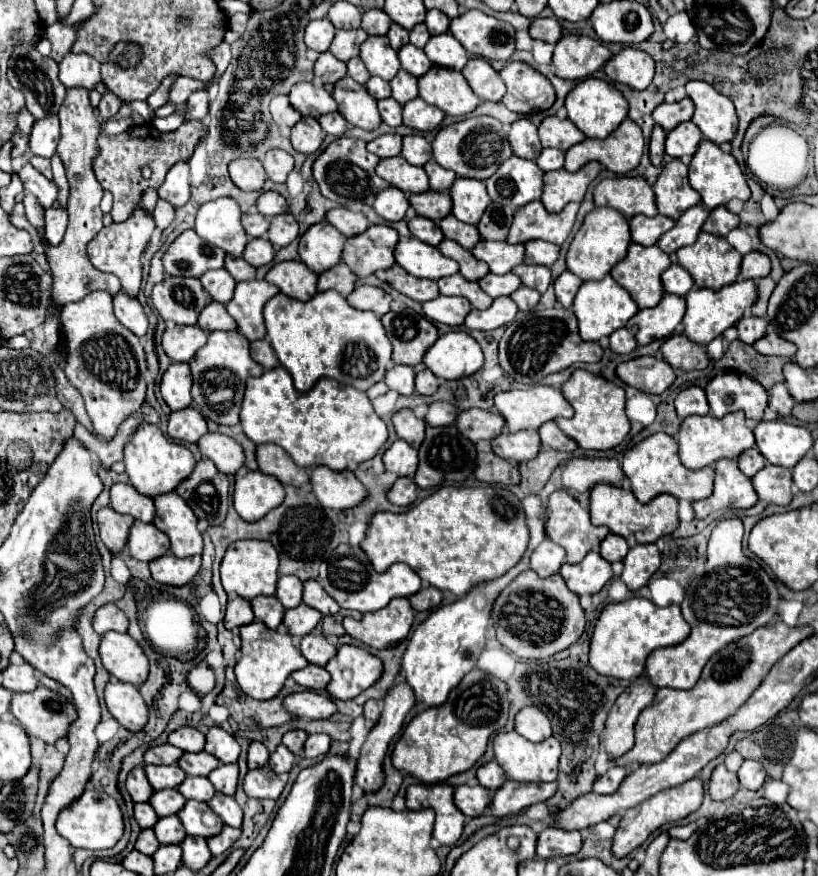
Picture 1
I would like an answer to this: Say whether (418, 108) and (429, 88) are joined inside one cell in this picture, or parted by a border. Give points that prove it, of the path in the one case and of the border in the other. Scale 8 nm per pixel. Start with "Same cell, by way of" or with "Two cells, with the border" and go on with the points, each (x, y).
Two cells, with the border (419, 96), (422, 99), (424, 99), (426, 103), (429, 103), (434, 107), (439, 107), (445, 113), (445, 116)

